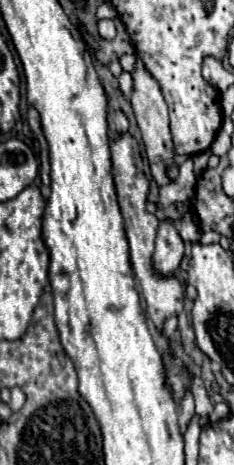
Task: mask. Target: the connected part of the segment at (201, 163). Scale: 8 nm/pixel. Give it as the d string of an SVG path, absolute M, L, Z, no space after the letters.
M210 149L206 152L201 152L200 154L195 154L192 159L194 162L194 173L196 176L202 174L202 172L207 168L208 160L210 157Z

